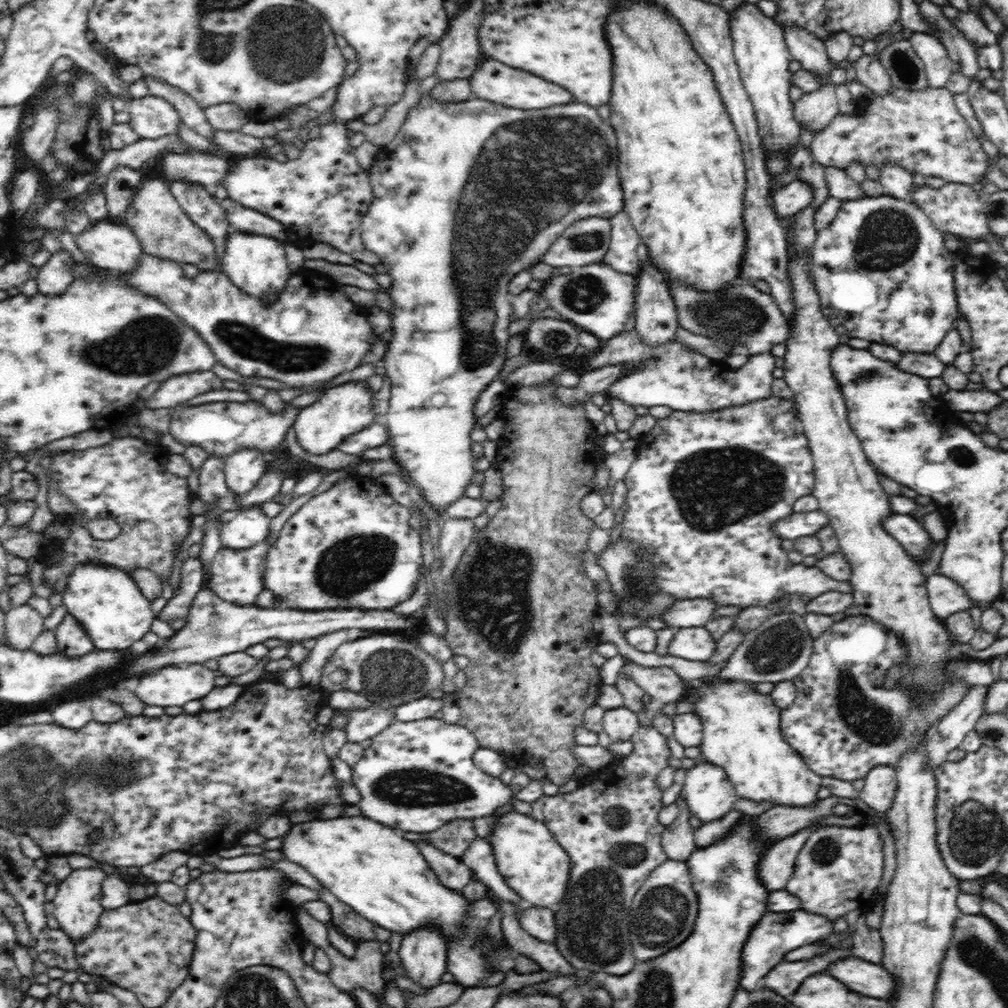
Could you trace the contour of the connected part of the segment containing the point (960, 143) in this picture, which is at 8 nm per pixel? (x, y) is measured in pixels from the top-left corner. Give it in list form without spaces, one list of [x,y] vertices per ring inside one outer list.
[[[893,86],[886,96],[875,96],[871,101],[858,101],[854,114],[846,116],[838,112],[834,120],[820,132],[814,132],[811,152],[814,158],[825,167],[844,169],[854,162],[862,163],[864,168],[873,164],[880,168],[884,163],[896,163],[911,174],[936,176],[947,183],[957,182],[961,185],[972,185],[983,179],[988,161],[977,137],[966,120],[958,113],[952,92],[946,88],[929,88],[925,90],[900,90]]]

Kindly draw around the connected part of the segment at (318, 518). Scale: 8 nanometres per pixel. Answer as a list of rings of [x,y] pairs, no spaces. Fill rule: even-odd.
[[[366,475],[339,480],[330,490],[312,496],[286,522],[266,556],[265,588],[281,599],[276,608],[390,610],[408,600],[416,590],[423,566],[422,538],[410,526],[411,515],[410,509],[396,503]]]

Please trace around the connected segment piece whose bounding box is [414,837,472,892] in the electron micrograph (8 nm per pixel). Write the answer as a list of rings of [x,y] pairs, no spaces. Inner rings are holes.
[[[423,837],[414,842],[428,865],[432,867],[432,872],[440,879],[440,883],[448,889],[462,892],[463,888],[471,881],[472,870],[468,868],[462,860],[444,854],[443,850],[438,850],[429,842],[425,842]]]

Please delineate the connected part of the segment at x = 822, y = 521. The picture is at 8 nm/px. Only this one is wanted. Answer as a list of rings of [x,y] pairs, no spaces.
[[[822,511],[793,513],[780,522],[776,522],[774,533],[784,540],[800,539],[804,536],[815,536],[824,526],[830,525],[830,519]]]

